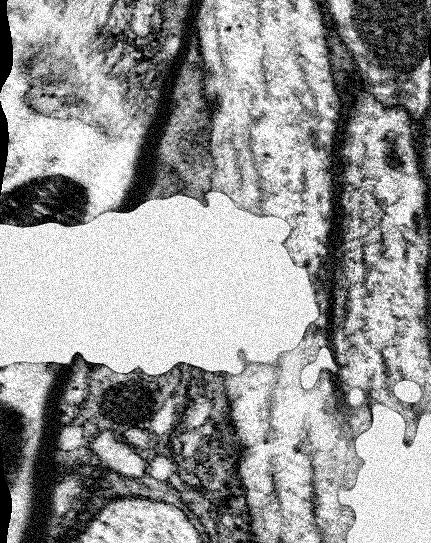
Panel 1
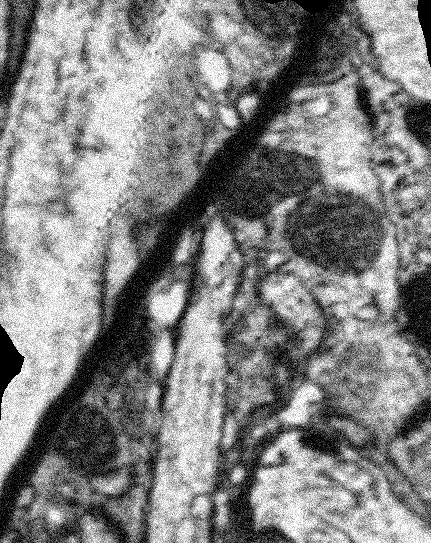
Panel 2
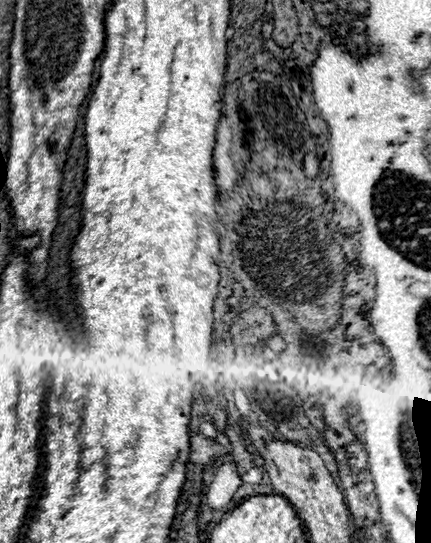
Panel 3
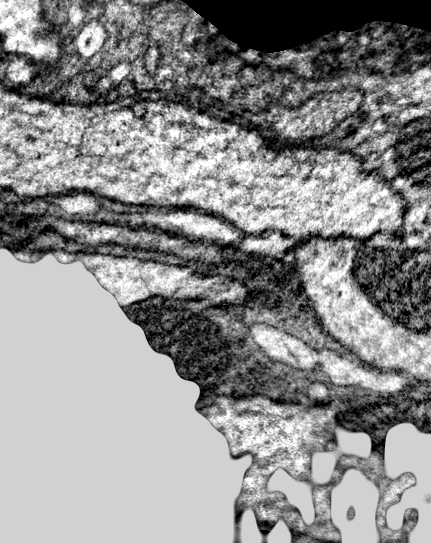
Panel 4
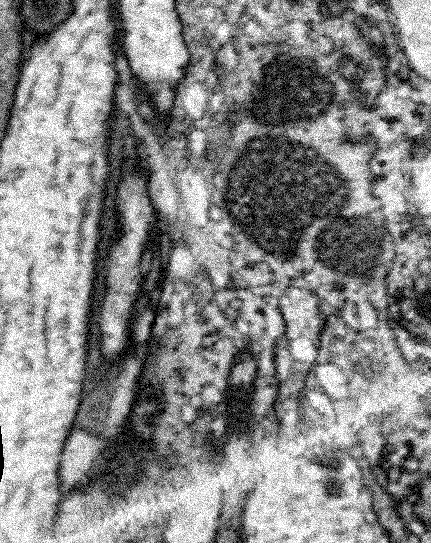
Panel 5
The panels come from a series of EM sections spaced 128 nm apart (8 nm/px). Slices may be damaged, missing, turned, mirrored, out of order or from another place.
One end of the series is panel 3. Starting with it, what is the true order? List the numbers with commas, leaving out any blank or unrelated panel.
3, 1, 5, 2, 4

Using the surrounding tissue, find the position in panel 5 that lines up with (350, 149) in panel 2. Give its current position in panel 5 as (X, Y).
(378, 155)

